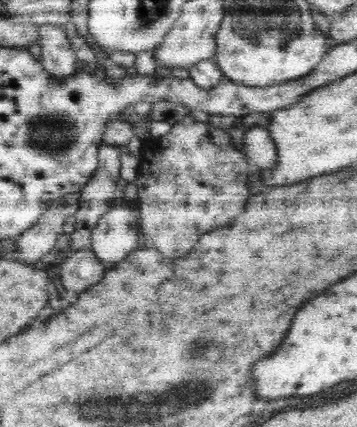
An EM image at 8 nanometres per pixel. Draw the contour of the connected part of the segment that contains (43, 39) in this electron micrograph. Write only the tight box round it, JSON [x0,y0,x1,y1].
[38,24,78,81]

